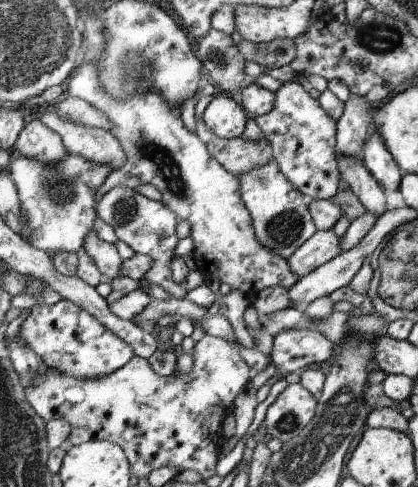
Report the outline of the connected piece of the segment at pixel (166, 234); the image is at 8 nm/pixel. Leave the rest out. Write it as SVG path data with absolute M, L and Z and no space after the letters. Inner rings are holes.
M116 187L109 190L98 202L96 211L104 222L114 228L116 236L126 242L135 253L148 255L152 260L151 269L144 275L149 284L156 284L168 292L170 297L182 299L186 294L185 286L174 282L172 272L173 250L179 239L176 237L176 225L179 218L164 203L136 194L130 187Z

